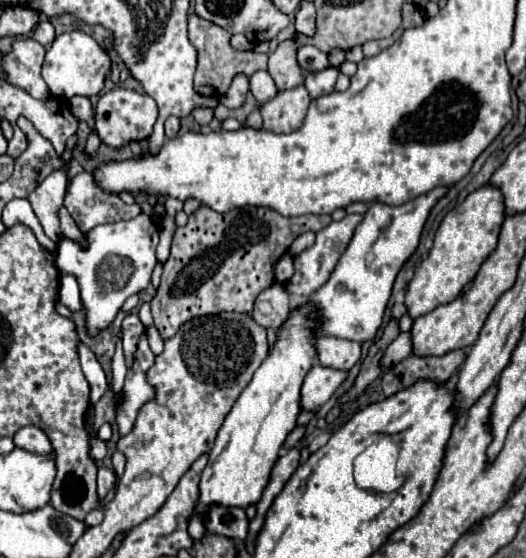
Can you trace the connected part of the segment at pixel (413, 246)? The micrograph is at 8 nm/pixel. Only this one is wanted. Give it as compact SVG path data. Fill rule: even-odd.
M449 186L433 188L431 192L417 196L399 206L387 206L383 202L371 202L363 222L357 226L347 250L339 258L331 278L309 300L319 306L315 316L323 316L319 324L319 336L339 336L345 340L365 342L377 336L383 324L383 314L391 298L393 282L401 266L413 256L419 246L419 236L433 206L449 192Z

